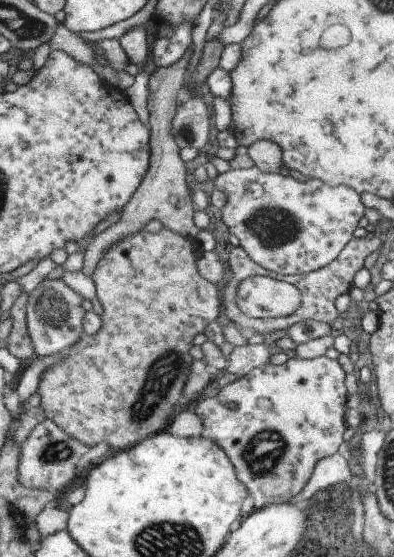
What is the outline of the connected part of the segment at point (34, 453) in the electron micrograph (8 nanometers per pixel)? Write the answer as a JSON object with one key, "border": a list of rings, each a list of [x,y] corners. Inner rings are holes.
{"border":[[[53,420],[41,422],[31,432],[27,442],[23,442],[21,446],[23,446],[23,462],[19,462],[19,482],[33,490],[51,490],[51,492],[59,492],[59,488],[69,486],[77,474],[75,472],[77,464],[81,464],[83,456],[93,450],[89,444],[65,432]]]}

